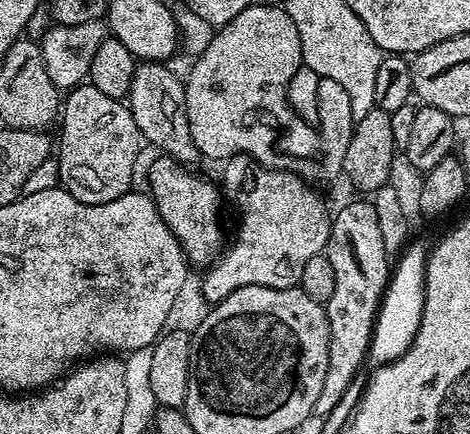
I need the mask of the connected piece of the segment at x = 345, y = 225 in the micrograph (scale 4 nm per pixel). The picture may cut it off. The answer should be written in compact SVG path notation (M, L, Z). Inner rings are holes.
M371 201L347 203L339 212L334 212L325 254L329 265L333 265L333 273L337 273L337 286L333 288L333 297L329 297L325 304L331 340L329 369L315 406L315 415L319 417L325 417L337 409L345 397L345 389L356 382L355 374L365 367L371 335L375 331L375 316L379 313L379 304L383 301L383 292L387 290L389 282L389 256Z

